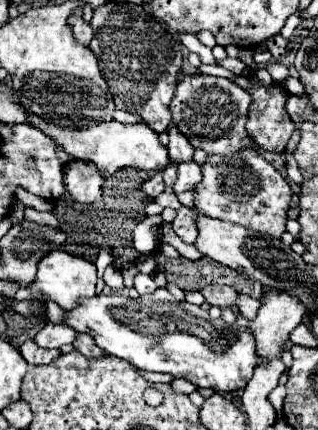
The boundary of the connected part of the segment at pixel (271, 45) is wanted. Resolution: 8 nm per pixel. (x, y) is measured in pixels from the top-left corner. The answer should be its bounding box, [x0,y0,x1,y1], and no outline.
[268,34,286,60]

